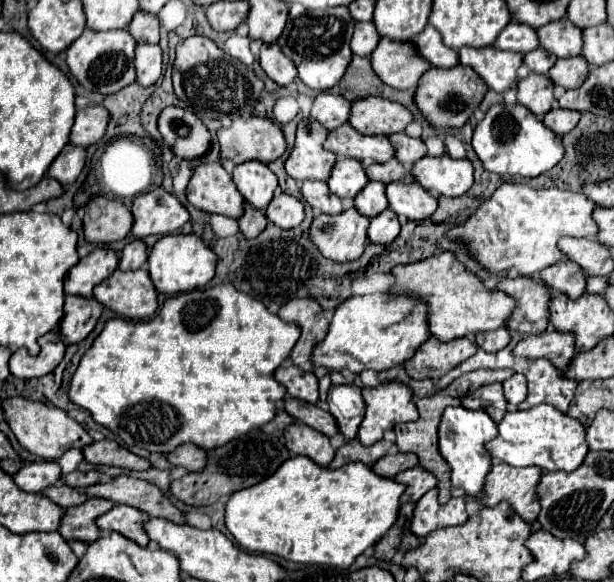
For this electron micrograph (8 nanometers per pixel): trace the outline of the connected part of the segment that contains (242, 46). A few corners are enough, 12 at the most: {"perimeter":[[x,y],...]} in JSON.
{"perimeter":[[232,35],[224,47],[228,55],[254,63],[250,39]]}

